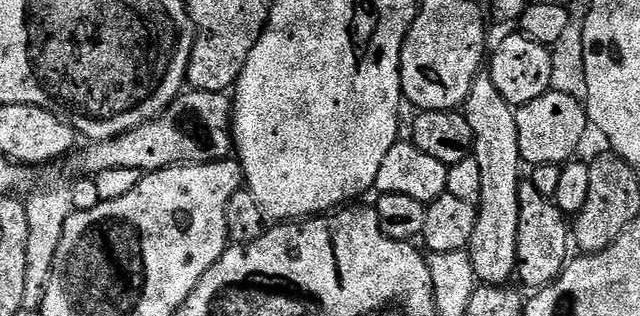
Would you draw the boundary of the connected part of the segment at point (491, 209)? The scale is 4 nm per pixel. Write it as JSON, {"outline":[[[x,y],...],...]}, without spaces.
{"outline":[[[478,76],[470,88],[470,96],[465,100],[462,113],[468,119],[470,132],[474,132],[474,144],[472,149],[474,157],[478,160],[478,168],[482,168],[482,196],[476,211],[476,250],[468,247],[469,260],[476,258],[473,266],[475,274],[484,274],[480,280],[482,283],[486,278],[503,278],[507,283],[513,277],[516,268],[516,245],[518,244],[518,192],[522,175],[520,166],[522,159],[518,148],[518,124],[516,123],[516,110],[509,102],[502,100],[502,92],[494,88],[494,80],[487,76]]]}

